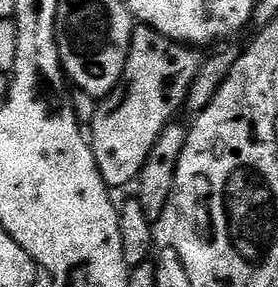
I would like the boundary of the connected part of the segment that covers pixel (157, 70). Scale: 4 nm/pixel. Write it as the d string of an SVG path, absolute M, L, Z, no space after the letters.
M136 23L131 35L129 58L125 62L125 70L121 74L119 84L108 96L98 101L93 118L89 122L89 143L93 158L108 189L116 190L115 188L123 188L126 184L134 185L138 181L139 171L145 166L145 158L149 158L149 150L153 150L161 130L176 119L175 111L182 109L187 103L189 90L204 62L204 57L195 52L198 51L190 44L171 40L165 34L150 28L148 24Z

